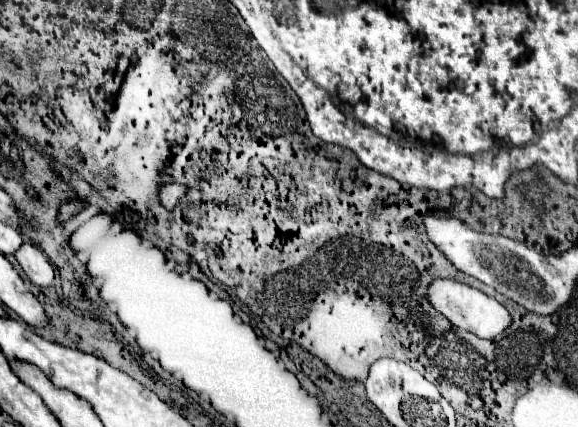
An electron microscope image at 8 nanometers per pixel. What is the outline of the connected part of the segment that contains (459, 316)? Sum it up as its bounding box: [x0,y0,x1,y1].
[429,280,511,338]

